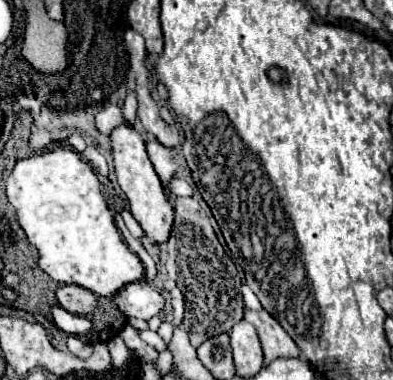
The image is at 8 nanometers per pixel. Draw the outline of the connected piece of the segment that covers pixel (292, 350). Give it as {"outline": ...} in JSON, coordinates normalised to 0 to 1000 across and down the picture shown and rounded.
{"outline":[[[621,813],[621,839],[656,871],[672,918],[672,955],[687,955],[697,939],[763,939],[758,908],[677,813]]]}

